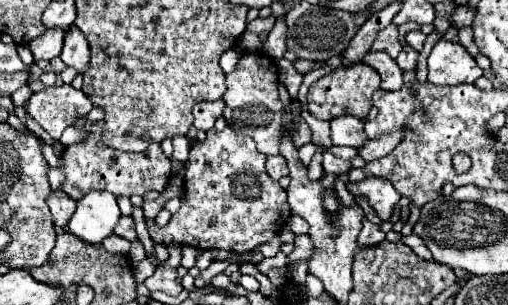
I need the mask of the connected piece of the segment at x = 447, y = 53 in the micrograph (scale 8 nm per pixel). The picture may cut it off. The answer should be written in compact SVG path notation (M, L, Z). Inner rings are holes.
M443 38L433 46L427 64L429 82L437 86L473 84L479 76L483 76L475 58L461 44L453 44Z

